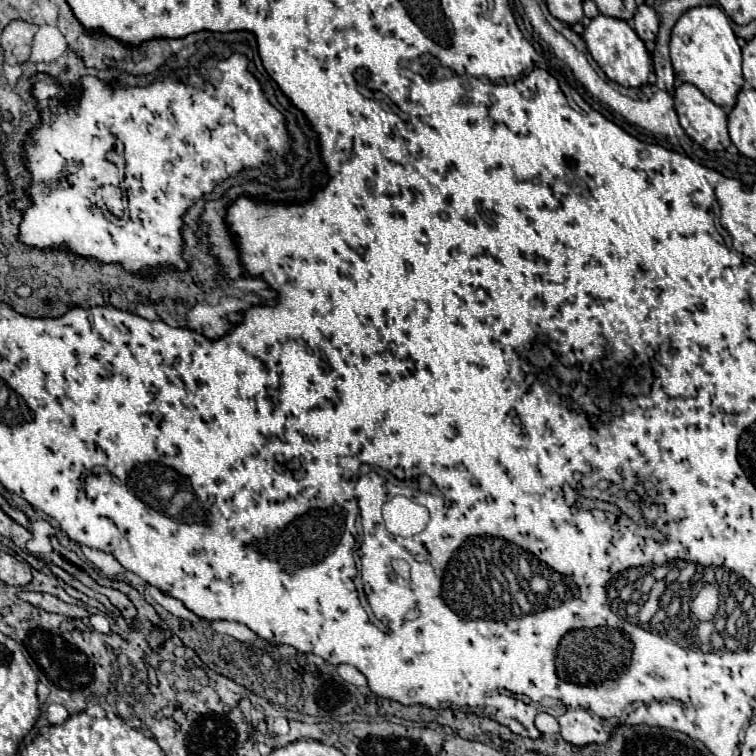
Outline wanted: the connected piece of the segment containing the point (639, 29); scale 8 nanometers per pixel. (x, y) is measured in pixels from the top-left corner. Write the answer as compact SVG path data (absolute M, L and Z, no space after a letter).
M641 4L635 12L633 18L633 28L637 32L637 36L647 42L647 40L655 40L657 38L657 30L659 30L659 18L655 14L655 10L647 4Z

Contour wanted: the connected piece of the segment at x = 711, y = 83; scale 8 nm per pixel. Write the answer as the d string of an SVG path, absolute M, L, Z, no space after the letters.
M701 6L685 12L671 32L671 64L681 82L693 84L721 108L733 108L745 80L741 74L741 48L729 18L717 6Z

